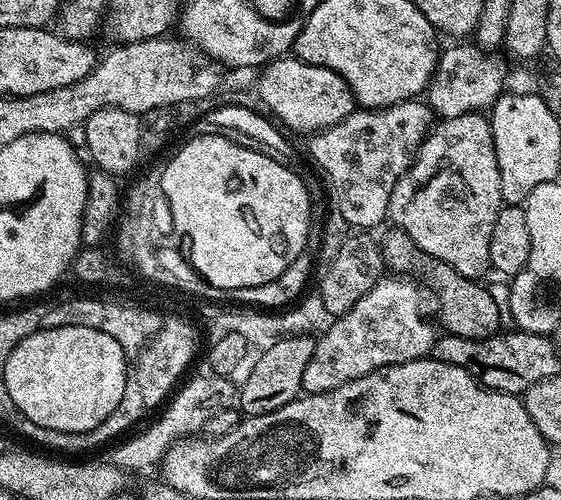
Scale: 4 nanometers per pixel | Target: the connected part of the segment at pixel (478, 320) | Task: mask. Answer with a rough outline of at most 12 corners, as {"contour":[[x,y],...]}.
{"contour":[[405,231],[380,240],[390,272],[418,271],[448,334],[486,339],[502,304],[480,282],[424,255]]}

